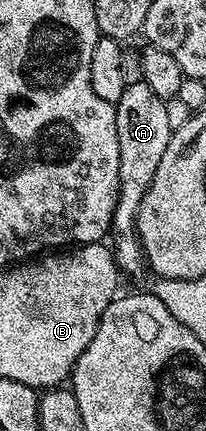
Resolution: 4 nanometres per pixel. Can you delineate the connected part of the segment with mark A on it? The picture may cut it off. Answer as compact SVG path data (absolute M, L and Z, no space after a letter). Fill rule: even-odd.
M144 82L124 88L122 97L115 103L116 128L118 129L118 201L114 205L114 217L110 228L110 246L116 257L116 266L125 276L145 274L146 260L140 238L136 236L138 205L158 173L158 165L170 145L174 125L166 114L168 104L150 85Z

